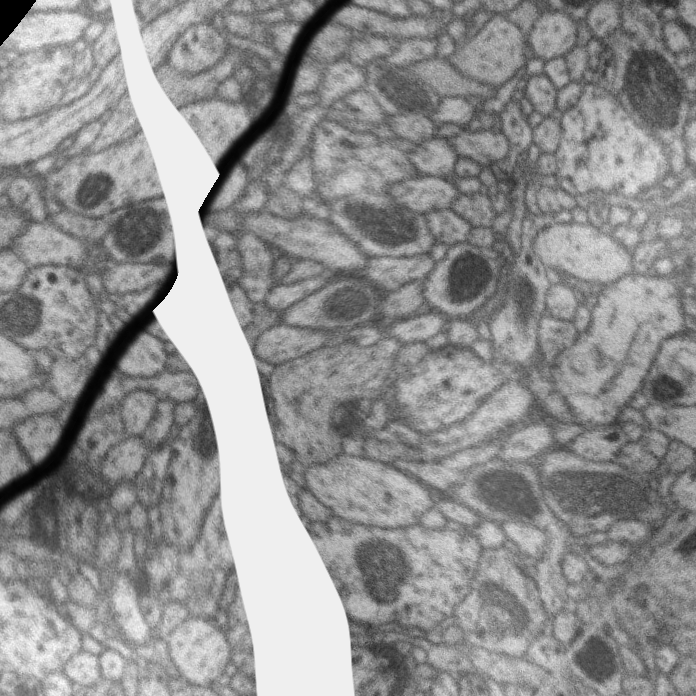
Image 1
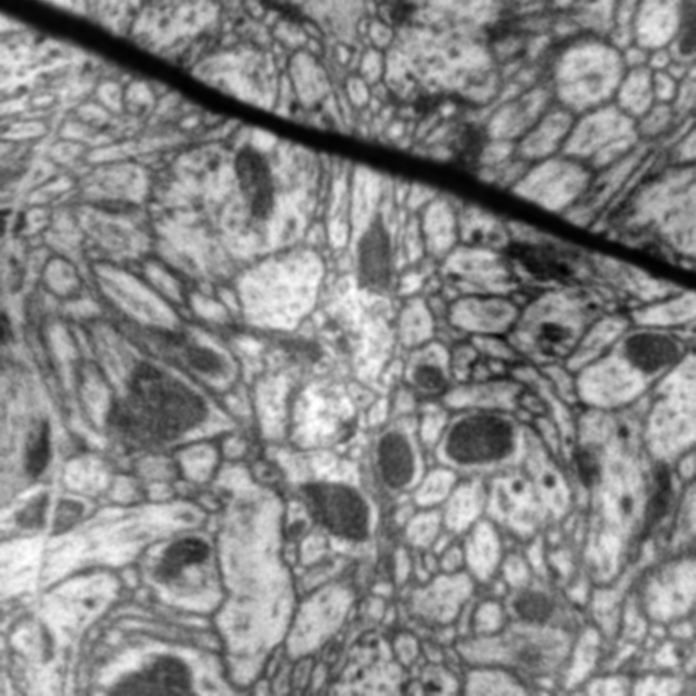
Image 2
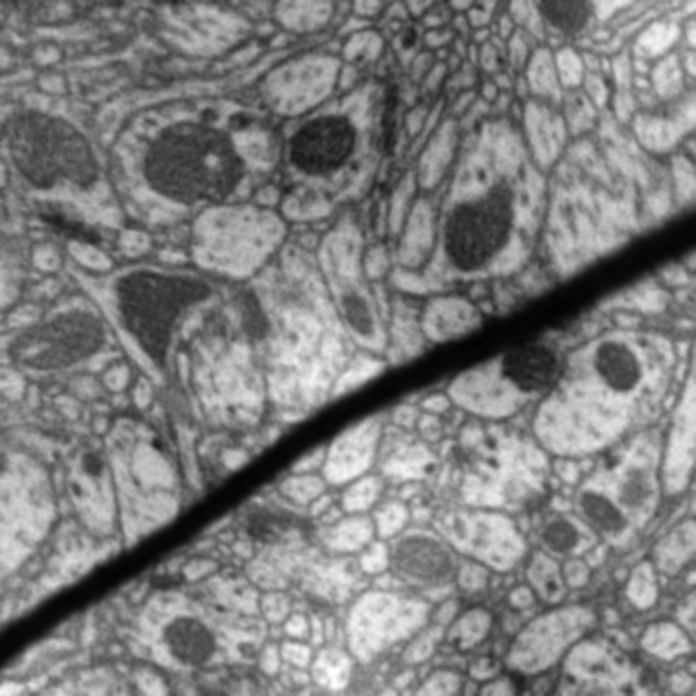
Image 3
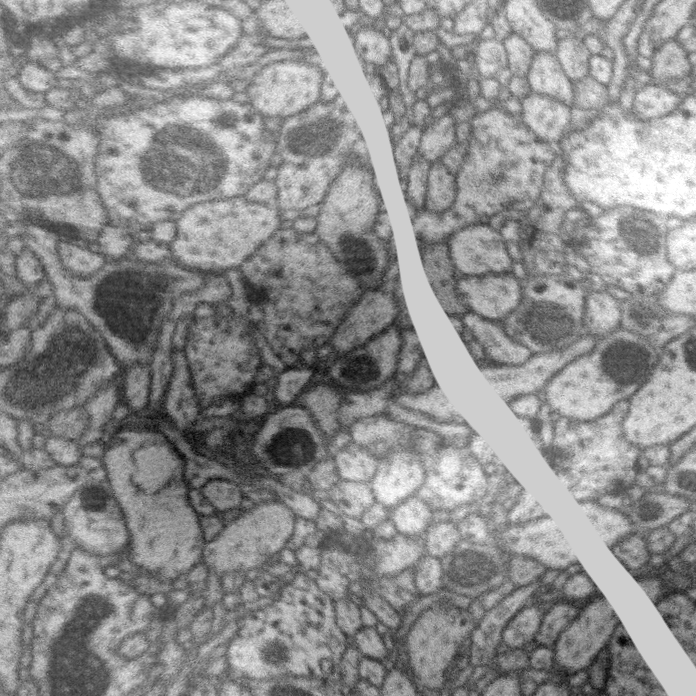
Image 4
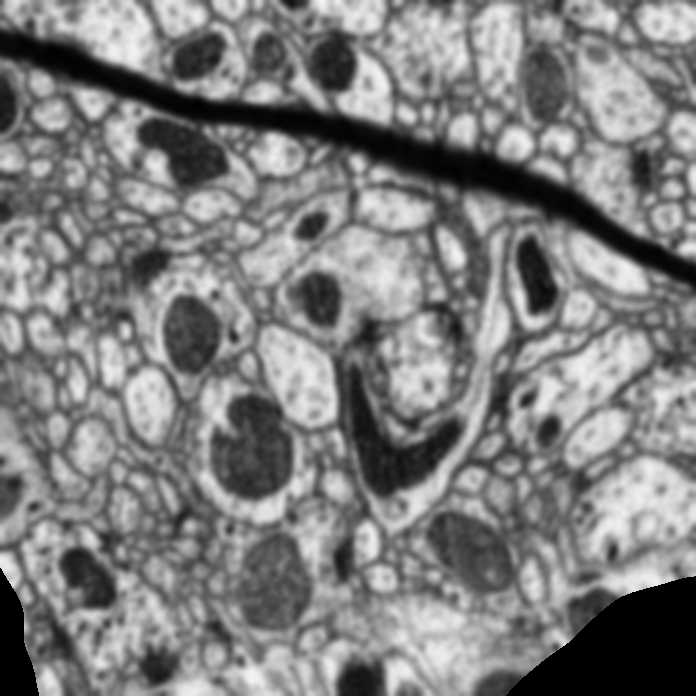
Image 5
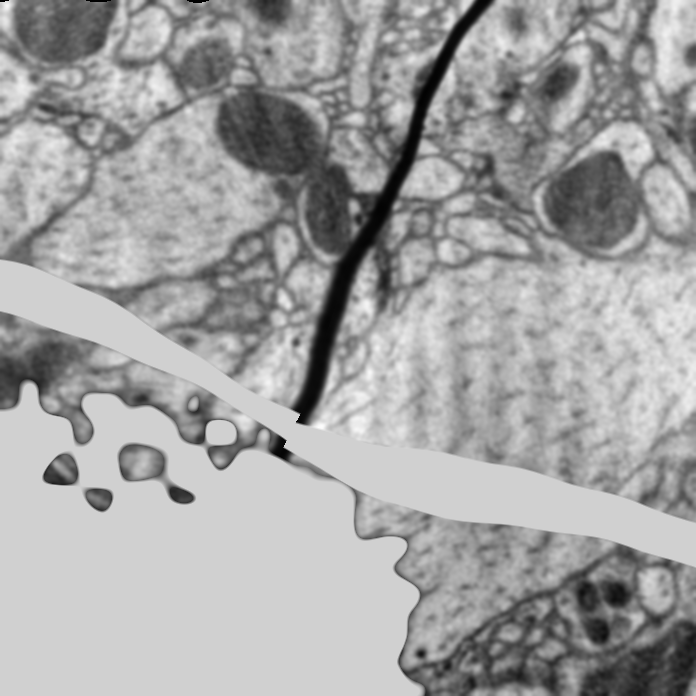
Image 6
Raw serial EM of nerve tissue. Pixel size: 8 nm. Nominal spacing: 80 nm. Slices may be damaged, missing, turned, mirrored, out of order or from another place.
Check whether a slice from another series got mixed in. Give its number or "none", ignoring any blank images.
6

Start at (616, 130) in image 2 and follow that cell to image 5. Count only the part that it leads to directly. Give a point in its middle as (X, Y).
(52, 113)

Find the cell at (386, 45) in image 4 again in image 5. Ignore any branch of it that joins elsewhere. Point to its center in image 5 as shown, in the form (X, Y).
(113, 369)

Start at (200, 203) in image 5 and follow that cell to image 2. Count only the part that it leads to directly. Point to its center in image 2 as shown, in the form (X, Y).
(441, 231)

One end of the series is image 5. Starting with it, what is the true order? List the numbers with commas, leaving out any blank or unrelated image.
5, 3, 4, 1, 2

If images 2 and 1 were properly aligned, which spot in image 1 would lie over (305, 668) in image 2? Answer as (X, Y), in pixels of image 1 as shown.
(632, 234)

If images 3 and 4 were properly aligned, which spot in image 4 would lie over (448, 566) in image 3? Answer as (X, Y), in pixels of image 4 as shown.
(504, 572)

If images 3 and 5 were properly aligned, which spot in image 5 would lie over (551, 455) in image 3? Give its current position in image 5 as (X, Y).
(393, 6)

